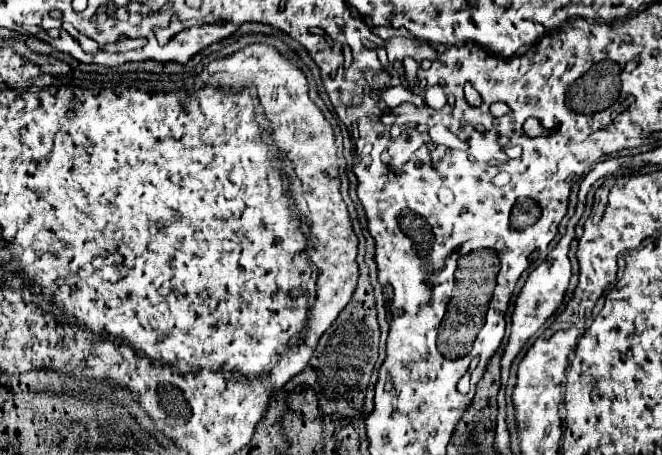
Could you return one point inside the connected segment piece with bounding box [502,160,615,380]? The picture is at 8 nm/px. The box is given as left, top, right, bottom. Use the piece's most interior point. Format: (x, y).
(544, 290)

